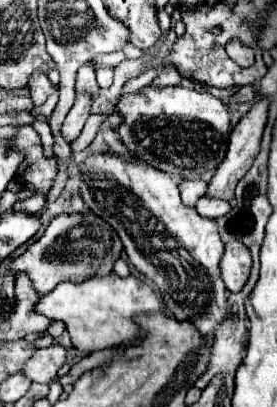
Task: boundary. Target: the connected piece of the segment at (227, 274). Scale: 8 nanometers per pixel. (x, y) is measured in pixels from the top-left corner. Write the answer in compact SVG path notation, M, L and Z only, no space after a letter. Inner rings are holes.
M228 242L224 246L224 256L220 260L220 274L224 280L224 286L230 292L240 292L250 276L252 258L246 246L242 242Z

